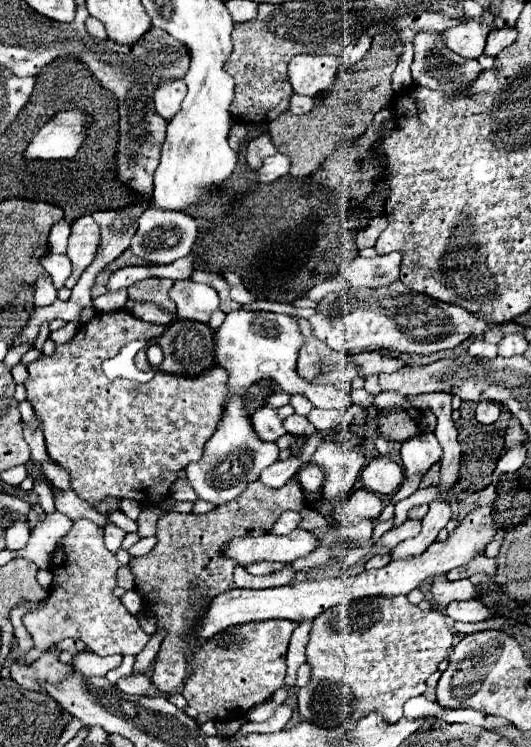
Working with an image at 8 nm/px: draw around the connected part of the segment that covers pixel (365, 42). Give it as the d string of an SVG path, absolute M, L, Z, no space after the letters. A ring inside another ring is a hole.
M363 34L363 38L359 38L353 46L347 46L347 50L341 54L341 72L347 70L349 66L353 66L355 62L359 62L371 48L371 38L369 34Z

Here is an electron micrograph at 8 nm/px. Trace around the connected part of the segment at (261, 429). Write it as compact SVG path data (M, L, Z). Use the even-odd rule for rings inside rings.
M263 406L253 414L255 422L255 432L259 434L261 440L277 440L285 434L283 430L283 420L277 416L277 408L273 406Z

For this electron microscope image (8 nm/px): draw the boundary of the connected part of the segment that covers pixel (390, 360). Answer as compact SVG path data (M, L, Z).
M293 316L298 319L299 326L303 336L305 336L305 344L303 348L299 350L299 362L297 362L297 372L301 378L305 378L307 382L313 382L313 384L333 384L333 386L339 386L343 384L343 378L349 378L353 380L353 376L357 374L363 374L363 376L371 376L371 374L381 374L381 372L395 372L399 368L405 366L403 360L399 358L393 358L393 356L387 356L387 354L377 354L377 352L363 352L359 356L343 356L331 348L327 348L323 342L315 340L313 332L311 332L311 324L309 320Z

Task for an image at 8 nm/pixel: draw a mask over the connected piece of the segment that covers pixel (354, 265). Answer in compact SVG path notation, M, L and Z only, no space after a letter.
M399 254L361 258L357 256L347 268L341 268L341 274L351 282L351 290L359 288L381 288L389 286L399 278Z

